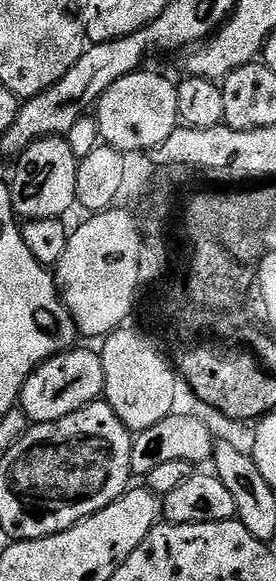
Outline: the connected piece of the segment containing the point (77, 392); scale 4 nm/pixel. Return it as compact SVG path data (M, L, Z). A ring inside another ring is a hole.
M75 347L65 353L58 353L48 359L40 367L28 375L22 388L20 407L26 412L26 420L43 425L56 419L64 419L64 415L72 415L72 411L80 411L84 406L99 400L105 394L104 363L97 352Z

